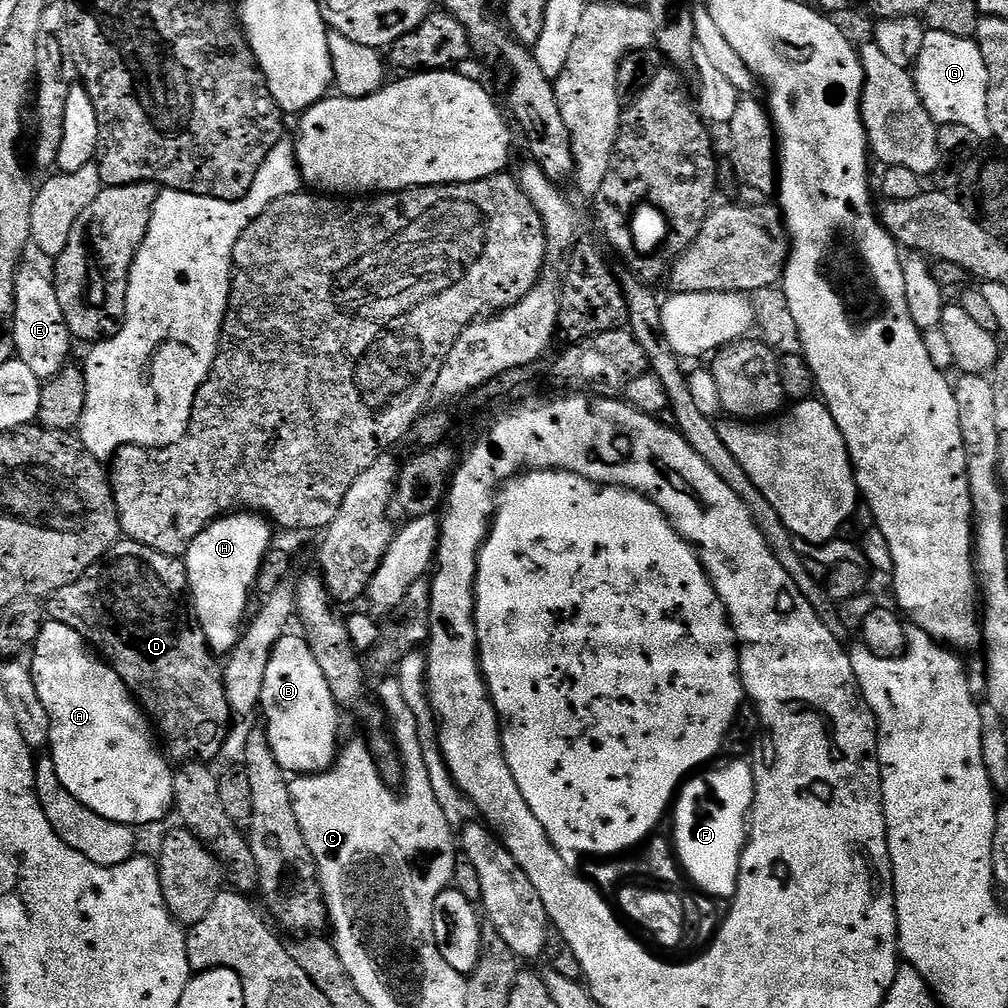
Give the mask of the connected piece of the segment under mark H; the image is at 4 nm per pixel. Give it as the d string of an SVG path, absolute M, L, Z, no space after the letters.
M232 514L212 521L188 547L186 557L188 587L191 599L194 601L194 615L202 625L204 637L208 639L208 646L213 653L227 654L240 640L241 631L246 624L244 611L248 608L248 591L250 593L253 591L262 562L266 558L268 549L273 547L272 532L274 533L273 525L259 515Z

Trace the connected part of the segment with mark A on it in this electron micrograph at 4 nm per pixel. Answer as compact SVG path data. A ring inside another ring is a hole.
M45 619L30 649L31 656L34 686L48 715L46 748L54 762L54 770L58 770L62 786L66 786L82 806L94 810L94 814L102 814L102 818L110 818L110 822L129 826L156 824L167 812L171 813L174 808L173 765L166 759L147 715L115 670L94 655L78 630L70 630L70 626L62 626L62 622L57 620Z

